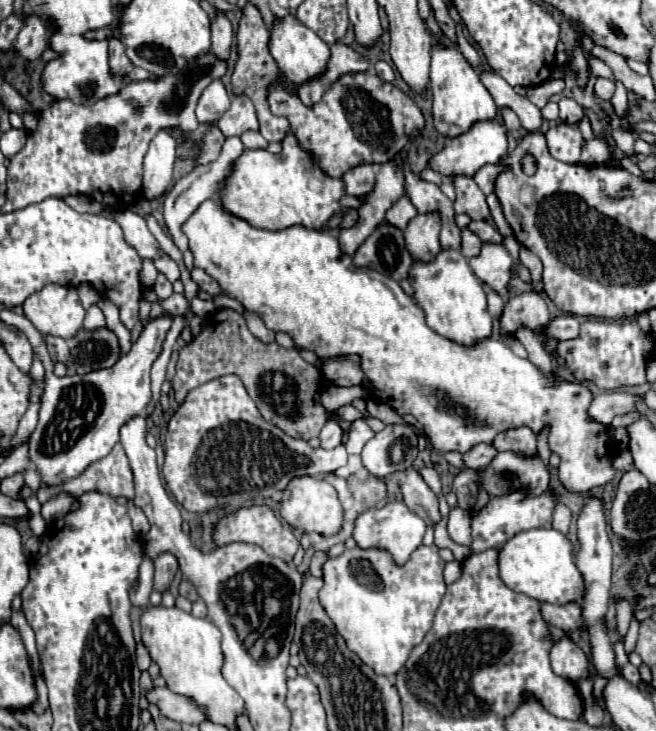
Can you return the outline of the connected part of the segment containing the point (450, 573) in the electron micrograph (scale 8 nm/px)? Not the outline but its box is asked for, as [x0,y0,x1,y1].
[445,561,461,585]

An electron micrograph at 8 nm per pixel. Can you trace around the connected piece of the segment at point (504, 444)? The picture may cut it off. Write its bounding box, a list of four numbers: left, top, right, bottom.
[493,427,537,453]

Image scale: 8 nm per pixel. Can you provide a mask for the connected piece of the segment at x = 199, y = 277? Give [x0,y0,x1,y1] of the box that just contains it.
[191,269,223,297]

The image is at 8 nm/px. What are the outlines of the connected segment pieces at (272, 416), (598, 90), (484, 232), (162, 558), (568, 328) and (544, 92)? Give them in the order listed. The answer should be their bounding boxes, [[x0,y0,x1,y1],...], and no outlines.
[[171,309,333,441],[595,78,616,101],[469,221,505,243],[155,553,179,591],[547,315,579,341],[527,79,565,109]]

